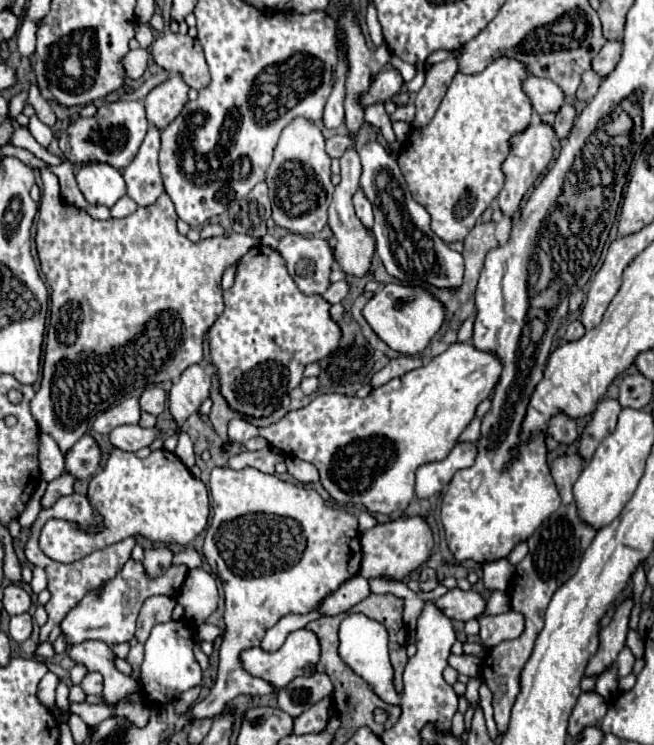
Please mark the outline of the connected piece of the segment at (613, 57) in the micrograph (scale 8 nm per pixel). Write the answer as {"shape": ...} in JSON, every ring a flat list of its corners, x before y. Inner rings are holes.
{"shape":[[607,41,601,47,599,55,593,59,593,69,601,77,607,77,607,73,611,73,611,69,615,69,615,65,619,63,619,57,621,57,621,47,623,47,621,41]]}

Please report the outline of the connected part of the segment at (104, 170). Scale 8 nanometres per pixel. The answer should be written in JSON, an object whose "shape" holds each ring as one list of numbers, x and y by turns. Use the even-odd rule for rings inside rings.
{"shape":[[103,163,83,165,77,171,77,183,91,205,113,207,125,195,125,181,119,169]]}

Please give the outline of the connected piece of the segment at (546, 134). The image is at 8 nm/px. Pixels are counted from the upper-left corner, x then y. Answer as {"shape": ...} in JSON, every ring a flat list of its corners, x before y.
{"shape":[[549,123,529,125,525,131,515,133,511,137,511,151,501,167,505,173,505,185,497,197,499,207,505,215,513,215,519,209,519,203,527,193,527,189,539,179,539,175,545,171,545,167,553,159,553,137,555,137,555,129]]}

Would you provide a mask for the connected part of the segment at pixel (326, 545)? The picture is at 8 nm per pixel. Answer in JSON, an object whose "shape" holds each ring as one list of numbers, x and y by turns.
{"shape":[[215,467,211,471,211,495,213,495,213,521,207,529,203,553,213,569,217,569,219,579,225,589,225,635,219,649,219,677,211,693,189,709,193,719,215,717,225,709,225,705,237,695,267,695,275,689,267,681,253,677,243,669,241,653,249,647,261,643,267,629,271,629,285,615,307,615,313,611,327,595,337,591,345,581,355,577,361,567,361,531,359,521,353,513,327,507,323,497,315,489,305,489,301,485,279,479,277,475,265,475,257,469,229,469]]}

